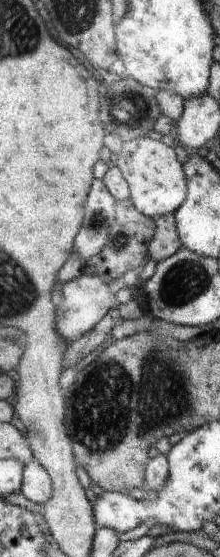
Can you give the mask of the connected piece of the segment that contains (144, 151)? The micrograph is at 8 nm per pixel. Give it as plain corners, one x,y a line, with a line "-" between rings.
144,137
125,142
121,153
116,157
116,166
122,169
124,176
130,183
134,204
140,212
144,212
150,217
157,219
172,214
174,210
178,210
184,204
184,198
188,196
188,180
184,180
185,172
182,172
182,166
178,164
174,150
170,146
166,146
161,140

